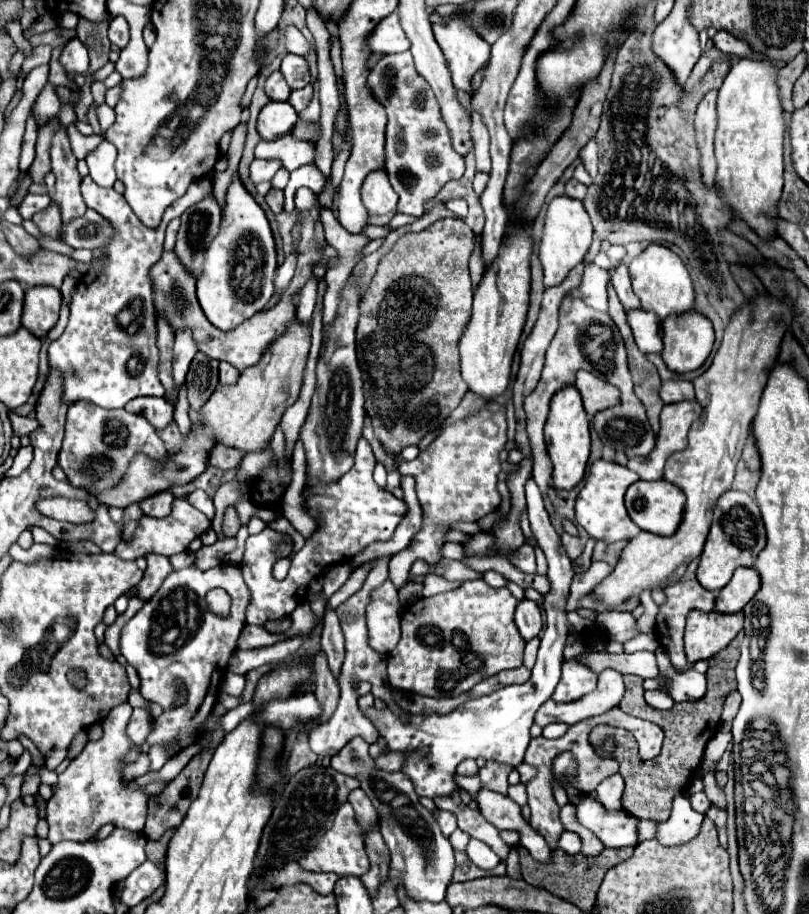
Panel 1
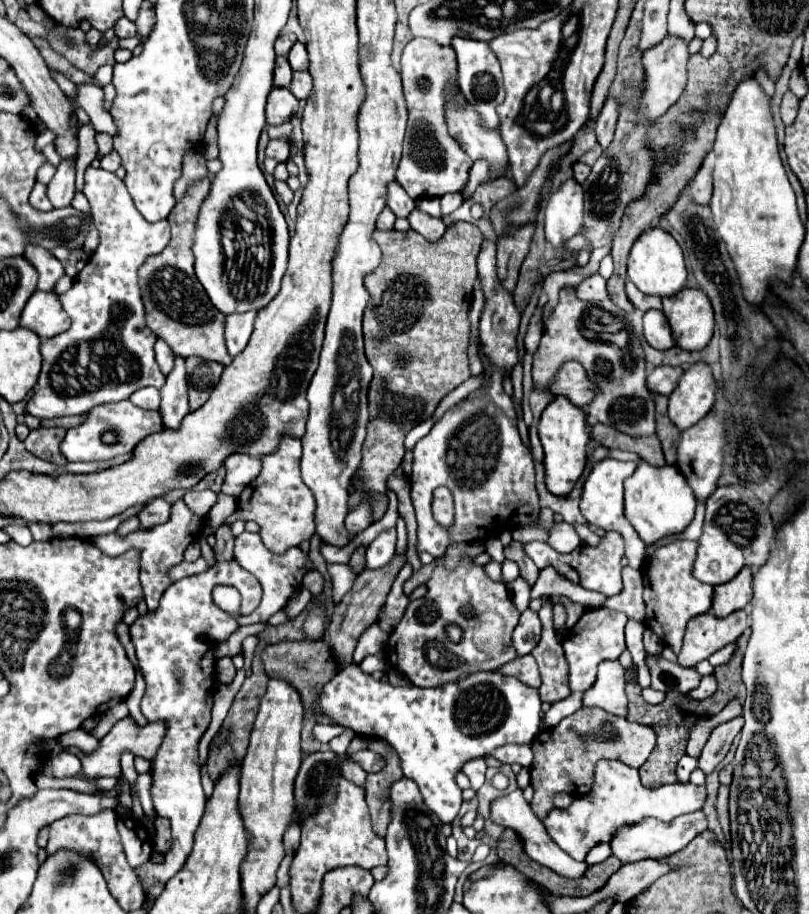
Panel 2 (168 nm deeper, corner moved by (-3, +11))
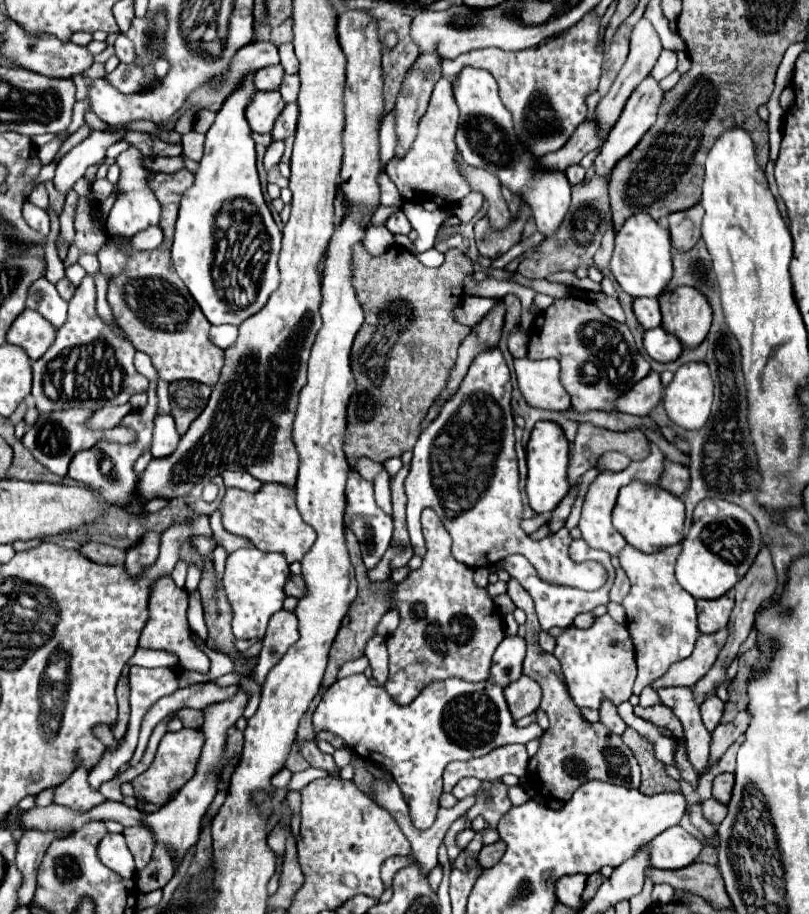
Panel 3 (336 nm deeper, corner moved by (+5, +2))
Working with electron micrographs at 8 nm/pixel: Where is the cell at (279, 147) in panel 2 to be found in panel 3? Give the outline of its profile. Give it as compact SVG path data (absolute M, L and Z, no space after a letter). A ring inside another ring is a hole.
M288 103L274 123L274 129L272 129L274 141L280 141L280 139L286 139L288 135L292 135L296 131L296 121L298 121L298 105Z

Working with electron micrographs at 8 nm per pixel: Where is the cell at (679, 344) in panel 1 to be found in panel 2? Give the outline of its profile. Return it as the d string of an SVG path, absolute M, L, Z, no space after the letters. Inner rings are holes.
M684 288L684 292L664 298L662 310L678 348L696 352L708 346L714 332L714 310L702 290Z

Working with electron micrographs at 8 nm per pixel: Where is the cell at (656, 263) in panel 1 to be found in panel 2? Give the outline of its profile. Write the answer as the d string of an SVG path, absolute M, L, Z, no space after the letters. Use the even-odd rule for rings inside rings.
M652 228L640 234L628 258L628 278L638 286L638 290L660 298L676 296L680 290L686 288L686 276L688 272L686 272L682 248L666 230Z

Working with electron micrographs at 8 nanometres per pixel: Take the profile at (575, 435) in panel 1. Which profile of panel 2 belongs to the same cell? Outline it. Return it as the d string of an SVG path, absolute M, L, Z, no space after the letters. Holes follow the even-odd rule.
M556 396L542 412L538 432L544 446L546 486L556 496L568 496L586 466L586 444L590 440L586 430L586 412L580 406L572 404L566 396Z

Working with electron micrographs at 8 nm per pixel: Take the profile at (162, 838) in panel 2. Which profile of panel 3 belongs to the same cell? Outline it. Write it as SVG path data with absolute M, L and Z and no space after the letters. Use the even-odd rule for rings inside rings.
M156 845L150 863L134 875L134 881L140 893L150 893L156 889L164 889L172 875L174 875L172 859L164 853L164 845Z

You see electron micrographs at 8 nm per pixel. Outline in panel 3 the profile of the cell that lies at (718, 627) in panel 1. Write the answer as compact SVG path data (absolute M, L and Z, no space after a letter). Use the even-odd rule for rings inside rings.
M720 629L712 635L700 635L692 655L682 663L672 665L672 669L668 669L664 677L652 683L652 689L658 691L662 687L692 687L698 679L702 679L710 671L718 657L718 651L726 643L726 637L728 629Z

